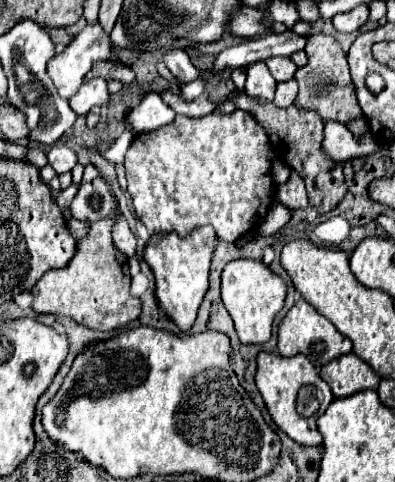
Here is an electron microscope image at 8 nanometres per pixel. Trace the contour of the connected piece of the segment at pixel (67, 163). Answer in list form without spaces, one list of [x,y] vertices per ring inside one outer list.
[[[56,144],[48,152],[48,164],[56,170],[56,174],[64,174],[64,172],[70,172],[78,164],[78,158],[76,158],[76,152],[70,146]]]

